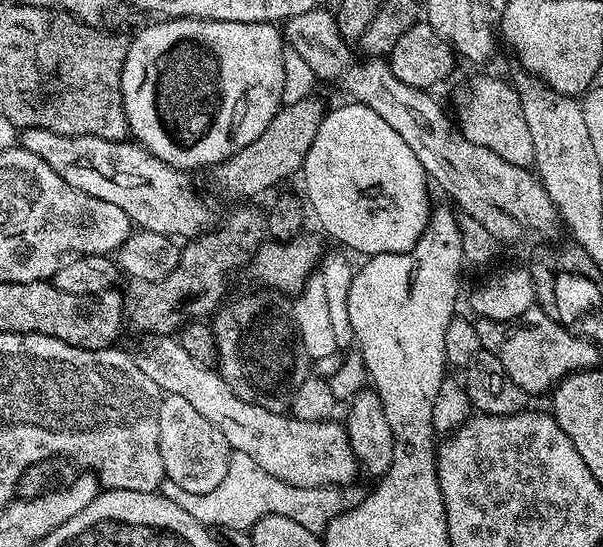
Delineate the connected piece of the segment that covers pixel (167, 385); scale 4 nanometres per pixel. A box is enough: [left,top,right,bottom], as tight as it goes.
[136,338,362,488]

